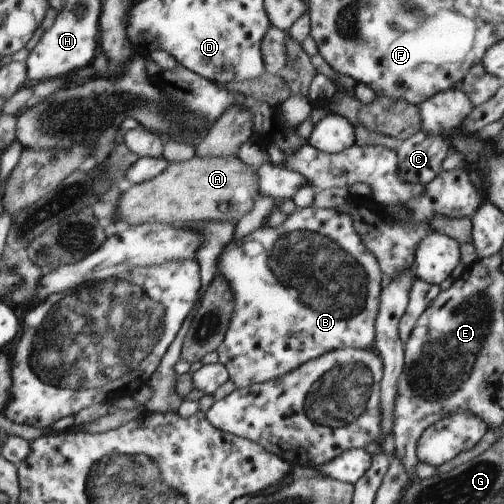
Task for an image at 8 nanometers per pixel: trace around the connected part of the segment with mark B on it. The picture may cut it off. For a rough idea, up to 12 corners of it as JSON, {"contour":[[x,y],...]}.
{"contour":[[350,214],[220,254],[236,387],[371,349],[384,286]]}

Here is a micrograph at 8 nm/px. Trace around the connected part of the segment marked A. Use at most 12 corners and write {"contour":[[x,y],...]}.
{"contour":[[240,158],[169,163],[126,185],[120,229],[238,223],[259,197]]}

